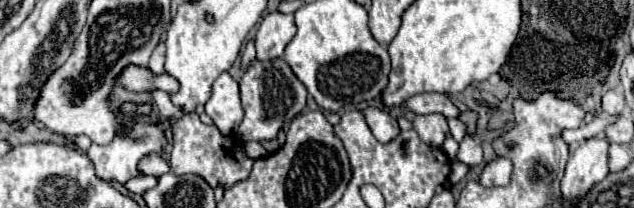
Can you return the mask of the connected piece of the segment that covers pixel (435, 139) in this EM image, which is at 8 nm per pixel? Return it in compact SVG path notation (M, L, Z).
M429 113L429 115L417 115L413 119L413 129L421 137L421 141L429 143L431 147L441 147L447 129L447 119L441 113Z

